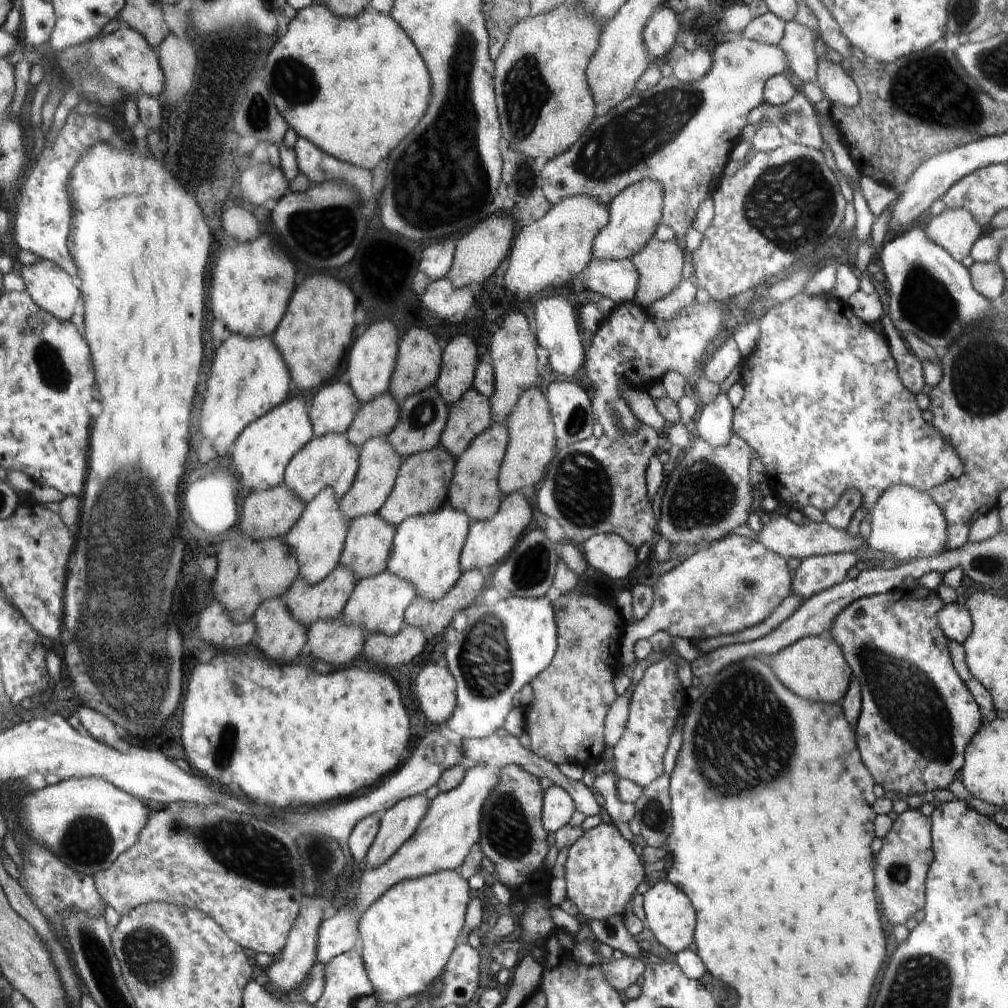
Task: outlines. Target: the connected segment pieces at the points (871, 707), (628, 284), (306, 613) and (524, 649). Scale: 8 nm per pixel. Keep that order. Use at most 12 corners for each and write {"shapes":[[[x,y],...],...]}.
{"shapes":[[[912,587],[828,634],[860,682],[862,764],[885,791],[945,792],[984,721]],[[592,258],[580,281],[594,298],[634,300],[631,259]],[[339,564],[309,585],[298,576],[284,594],[293,617],[310,626],[340,616],[357,581]],[[551,600],[466,609],[446,650],[463,739],[504,724],[553,661]]]}

